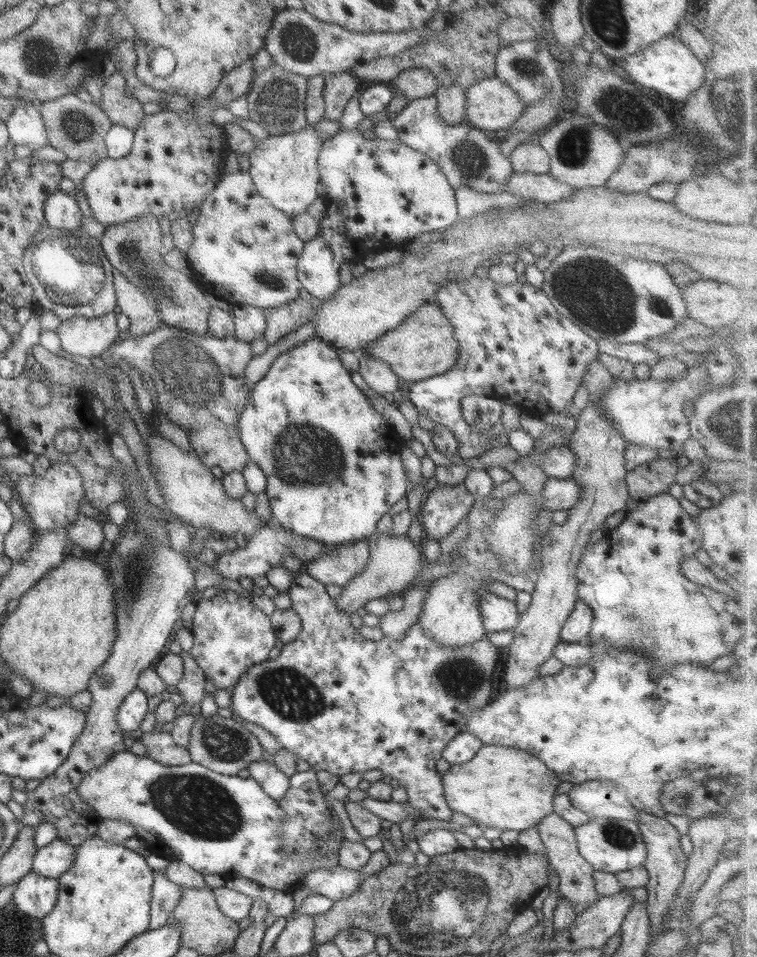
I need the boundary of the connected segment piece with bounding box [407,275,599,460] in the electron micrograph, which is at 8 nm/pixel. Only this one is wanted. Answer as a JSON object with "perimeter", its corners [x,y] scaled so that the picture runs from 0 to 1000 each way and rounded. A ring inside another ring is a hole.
{"perimeter":[[[625,287],[585,299],[576,305],[572,315],[597,340],[601,354],[606,357],[606,372],[600,382],[587,391],[539,401],[538,418],[547,422],[554,433],[597,451],[606,464],[605,480],[630,478],[641,472],[642,467],[647,467],[647,448],[629,451],[612,438],[609,419],[616,414],[645,414],[668,422],[684,423],[692,431],[708,435],[727,432],[749,434],[748,427],[757,423],[758,412],[769,401],[771,388],[783,376],[790,375],[791,364],[786,353],[737,326],[720,305],[697,295],[658,297],[646,290]]]}

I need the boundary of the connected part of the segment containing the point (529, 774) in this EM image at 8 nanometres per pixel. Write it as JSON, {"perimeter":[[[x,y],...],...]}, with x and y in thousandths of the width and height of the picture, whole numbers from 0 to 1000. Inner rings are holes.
{"perimeter":[[[639,778],[624,794],[597,798],[584,809],[587,832],[600,848],[616,851],[639,867],[647,864],[662,869],[688,869],[732,850],[731,834],[741,816],[712,792],[691,784],[661,778]]]}

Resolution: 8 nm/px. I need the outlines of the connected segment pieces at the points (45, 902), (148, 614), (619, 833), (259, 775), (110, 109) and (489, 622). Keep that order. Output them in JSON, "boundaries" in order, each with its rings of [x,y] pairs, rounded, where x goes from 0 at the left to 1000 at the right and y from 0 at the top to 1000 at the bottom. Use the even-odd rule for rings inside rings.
{"boundaries":[[[[40,911],[21,923],[16,943],[37,957],[57,960],[71,951],[78,930],[74,918]]],[[[177,553],[160,556],[151,568],[143,596],[153,630],[153,671],[141,692],[119,710],[116,721],[122,729],[111,764],[98,775],[90,792],[65,812],[57,813],[50,822],[34,827],[36,837],[26,858],[28,863],[45,865],[54,859],[67,859],[74,864],[75,876],[99,885],[122,875],[123,863],[135,857],[107,836],[100,824],[118,805],[135,800],[155,786],[166,785],[166,770],[153,750],[156,739],[181,720],[185,702],[214,684],[242,636],[255,629],[258,621],[256,597],[244,579],[234,577],[225,565],[205,567],[197,565],[193,557]]],[[[781,855],[760,865],[765,891],[785,909],[814,913],[849,905],[855,886],[840,858],[811,855]]],[[[351,793],[332,796],[326,804],[330,812],[343,819],[357,834],[373,834],[380,825],[382,812]]],[[[151,76],[137,84],[133,91],[132,114],[153,131],[178,137],[193,121],[188,109],[174,101],[160,76]]],[[[637,618],[631,636],[637,641],[638,656],[642,661],[678,658],[687,650],[680,629],[659,625],[647,618]]]]}

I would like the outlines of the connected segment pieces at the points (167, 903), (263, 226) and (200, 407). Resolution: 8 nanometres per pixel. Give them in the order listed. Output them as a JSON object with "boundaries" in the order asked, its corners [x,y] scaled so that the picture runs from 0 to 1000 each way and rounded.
{"boundaries":[[[[219,909],[205,911],[196,972],[215,970],[221,966],[225,952],[235,945],[239,937],[238,925],[221,918],[218,911]]],[[[316,179],[308,180],[308,182],[291,182],[285,196],[283,196],[283,199],[277,201],[277,204],[272,206],[272,209],[263,214],[263,218],[264,224],[259,233],[252,235],[251,243],[256,246],[256,251],[254,251],[254,256],[251,256],[251,260],[246,263],[246,268],[248,268],[251,281],[256,285],[256,289],[264,296],[266,300],[276,307],[296,312],[310,320],[330,319],[342,323],[367,322],[373,318],[386,316],[395,311],[398,295],[392,292],[392,277],[395,269],[400,265],[403,254],[391,245],[384,227],[375,224],[371,219],[367,219],[363,215],[359,215],[353,207],[346,206],[338,200],[338,194],[336,193],[336,190],[333,190],[329,180]]],[[[217,339],[190,351],[159,355],[159,359],[145,362],[132,372],[147,383],[155,382],[159,376],[176,382],[189,395],[193,406],[202,413],[206,424],[230,443],[251,449],[250,462],[255,472],[273,488],[288,487],[296,494],[318,492],[329,482],[328,473],[316,457],[314,441],[332,410],[321,395],[333,373],[329,357],[318,356],[310,350],[289,354],[272,349],[264,353],[250,346]]]]}

